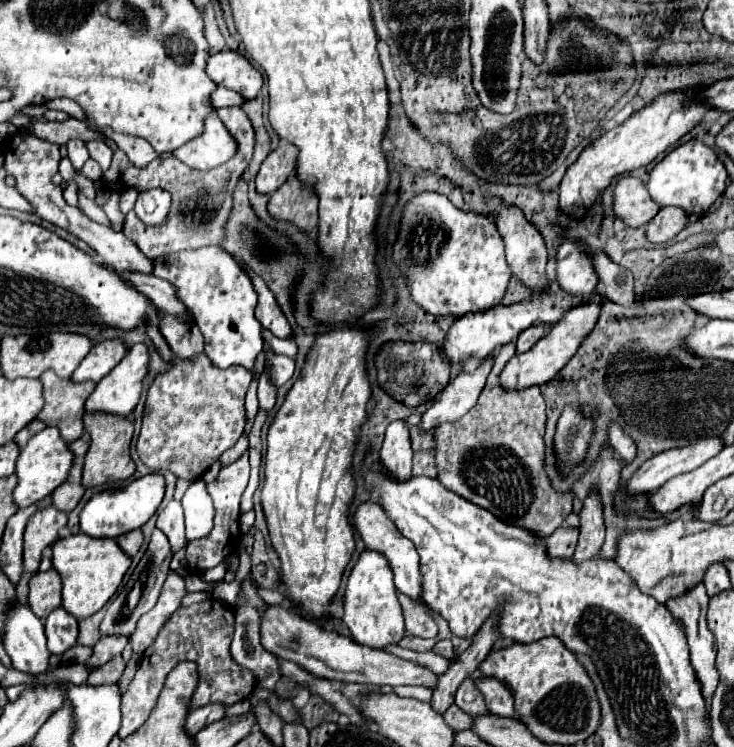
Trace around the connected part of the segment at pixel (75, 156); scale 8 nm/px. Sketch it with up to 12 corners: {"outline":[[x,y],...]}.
{"outline":[[71,139],[66,146],[73,167],[80,171],[90,157],[86,144]]}

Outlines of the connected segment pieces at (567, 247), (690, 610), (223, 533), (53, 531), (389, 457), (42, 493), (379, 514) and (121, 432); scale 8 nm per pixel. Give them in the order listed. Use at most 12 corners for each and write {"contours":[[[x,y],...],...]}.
{"contours":[[[574,241],[556,253],[558,285],[590,297],[598,285],[592,261]],[[702,583],[666,607],[686,627],[702,695],[718,685],[714,635]],[[248,451],[208,485],[214,527],[186,545],[194,571],[216,567],[238,549]],[[48,505],[24,531],[24,569],[38,571],[42,549],[68,515]],[[404,419],[392,421],[380,449],[382,467],[396,479],[412,475]],[[56,427],[36,433],[16,461],[24,509],[66,481],[72,451]],[[364,501],[354,529],[386,553],[396,589],[420,599],[416,547],[384,509]],[[86,413],[82,485],[128,479],[132,421]]]}

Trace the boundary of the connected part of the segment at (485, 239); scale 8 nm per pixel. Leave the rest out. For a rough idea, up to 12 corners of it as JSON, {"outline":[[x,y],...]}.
{"outline":[[436,191],[404,205],[392,259],[414,303],[460,317],[510,283],[490,217]]}

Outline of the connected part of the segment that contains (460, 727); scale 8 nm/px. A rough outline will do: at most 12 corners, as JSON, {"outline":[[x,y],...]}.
{"outline":[[456,703],[442,717],[454,731],[472,727],[468,717]]}

